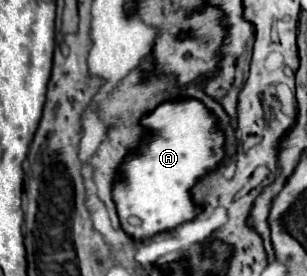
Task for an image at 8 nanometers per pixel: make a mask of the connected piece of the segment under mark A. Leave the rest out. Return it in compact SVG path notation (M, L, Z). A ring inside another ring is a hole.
M198 100L162 104L144 120L154 134L138 156L128 156L120 168L124 182L114 186L114 202L126 234L142 240L195 218L197 211L190 204L188 190L224 156L224 138L214 124L216 118Z

